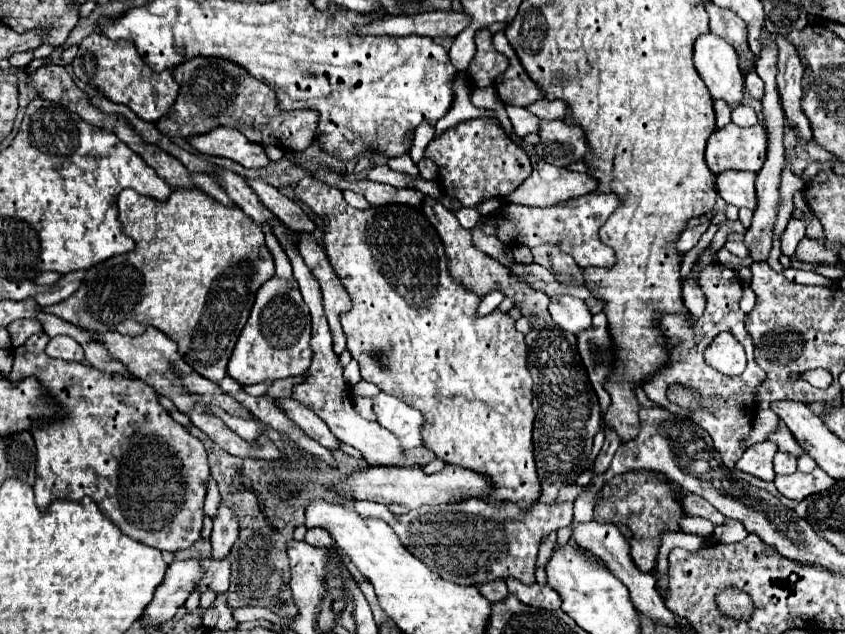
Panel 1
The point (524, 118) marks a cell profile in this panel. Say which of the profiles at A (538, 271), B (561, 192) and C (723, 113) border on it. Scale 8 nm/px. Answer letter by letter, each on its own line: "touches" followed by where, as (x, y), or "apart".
A: apart
B: apart
C: apart

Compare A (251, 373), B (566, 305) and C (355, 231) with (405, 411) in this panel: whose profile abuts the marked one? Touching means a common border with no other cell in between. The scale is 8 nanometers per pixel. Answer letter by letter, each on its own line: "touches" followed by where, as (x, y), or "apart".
A: apart
B: apart
C: touches (412, 407)

